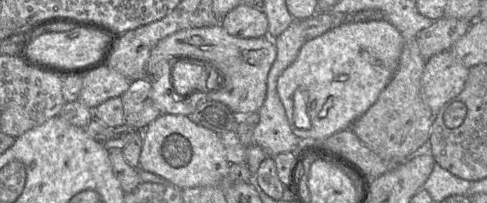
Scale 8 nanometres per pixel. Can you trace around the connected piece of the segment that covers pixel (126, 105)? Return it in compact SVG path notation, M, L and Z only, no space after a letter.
M148 77L133 80L128 90L120 96L125 125L143 131L162 113L151 98L152 83Z

